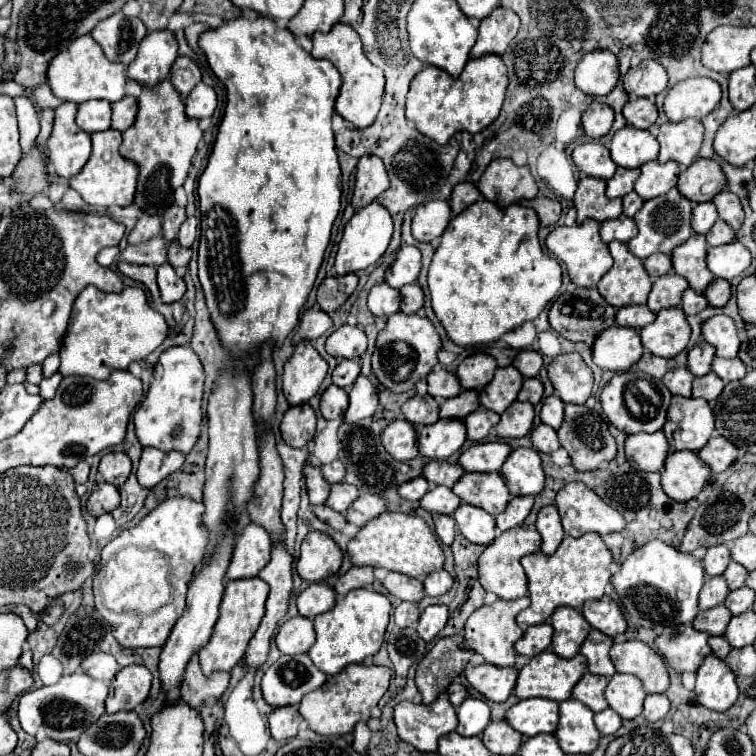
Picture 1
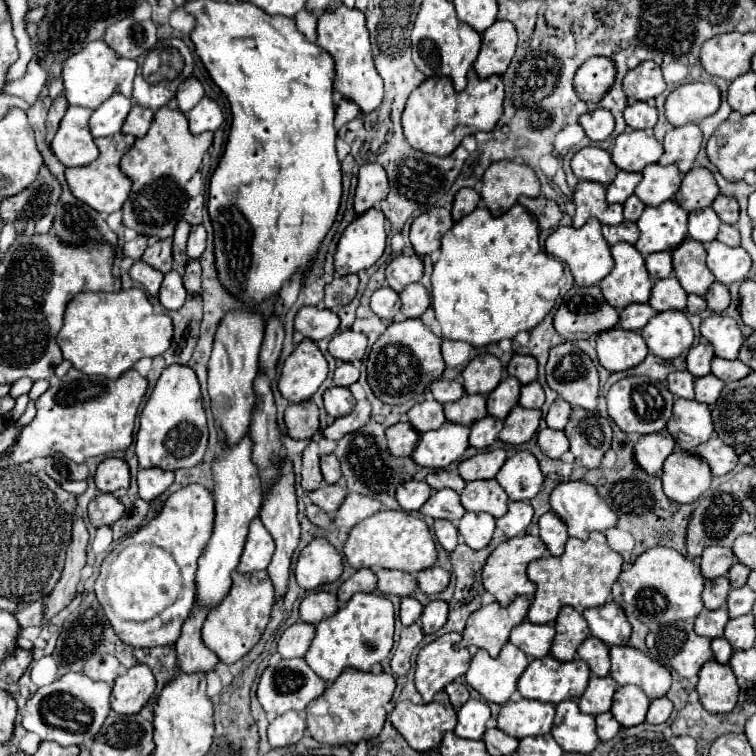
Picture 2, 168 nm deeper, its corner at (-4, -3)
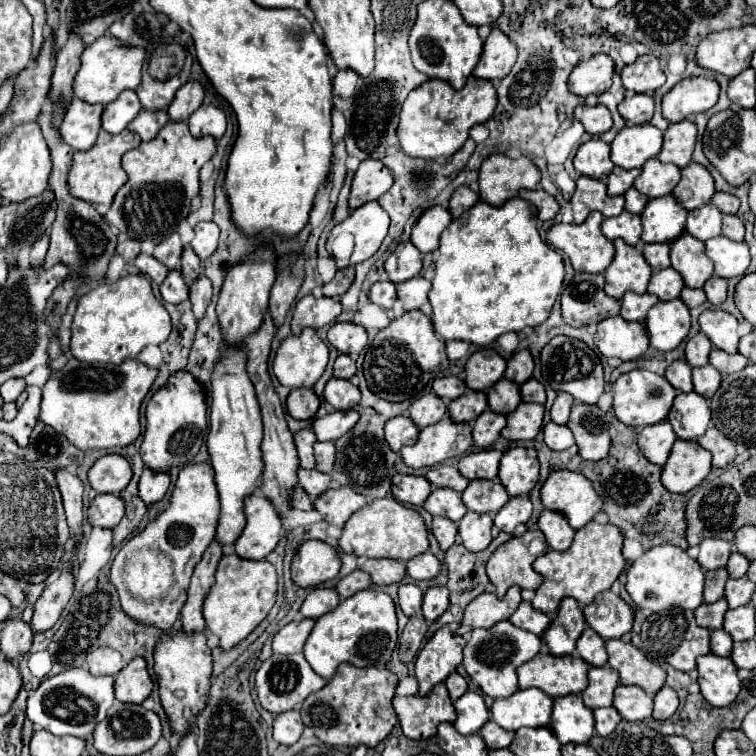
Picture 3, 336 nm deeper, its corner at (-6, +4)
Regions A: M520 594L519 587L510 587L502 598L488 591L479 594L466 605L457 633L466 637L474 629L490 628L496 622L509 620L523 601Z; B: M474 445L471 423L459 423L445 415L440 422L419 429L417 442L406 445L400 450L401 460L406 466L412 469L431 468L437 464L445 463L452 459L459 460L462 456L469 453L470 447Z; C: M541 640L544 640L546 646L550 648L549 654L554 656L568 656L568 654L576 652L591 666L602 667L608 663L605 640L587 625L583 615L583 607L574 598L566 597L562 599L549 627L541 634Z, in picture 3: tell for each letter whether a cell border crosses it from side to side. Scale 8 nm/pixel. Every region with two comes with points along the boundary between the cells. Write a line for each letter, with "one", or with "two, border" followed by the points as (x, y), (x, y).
A: one
B: one
C: two, border (587, 625), (577, 638), (574, 648), (576, 651)

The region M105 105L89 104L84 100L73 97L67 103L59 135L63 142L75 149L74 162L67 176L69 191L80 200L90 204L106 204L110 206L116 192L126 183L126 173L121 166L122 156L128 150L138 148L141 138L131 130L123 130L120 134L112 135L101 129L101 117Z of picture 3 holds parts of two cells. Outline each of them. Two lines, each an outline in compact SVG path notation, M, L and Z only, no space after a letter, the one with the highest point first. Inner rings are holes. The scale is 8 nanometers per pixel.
M73 97L67 103L64 119L58 131L63 142L72 146L75 151L84 151L94 146L102 127L101 117L104 108L103 104L89 104Z
M100 129L96 143L90 149L74 151L74 162L67 176L69 191L80 200L90 204L106 204L110 206L116 192L126 183L126 173L121 166L122 156L128 150L138 148L141 138L131 130L123 130L120 134L112 135Z

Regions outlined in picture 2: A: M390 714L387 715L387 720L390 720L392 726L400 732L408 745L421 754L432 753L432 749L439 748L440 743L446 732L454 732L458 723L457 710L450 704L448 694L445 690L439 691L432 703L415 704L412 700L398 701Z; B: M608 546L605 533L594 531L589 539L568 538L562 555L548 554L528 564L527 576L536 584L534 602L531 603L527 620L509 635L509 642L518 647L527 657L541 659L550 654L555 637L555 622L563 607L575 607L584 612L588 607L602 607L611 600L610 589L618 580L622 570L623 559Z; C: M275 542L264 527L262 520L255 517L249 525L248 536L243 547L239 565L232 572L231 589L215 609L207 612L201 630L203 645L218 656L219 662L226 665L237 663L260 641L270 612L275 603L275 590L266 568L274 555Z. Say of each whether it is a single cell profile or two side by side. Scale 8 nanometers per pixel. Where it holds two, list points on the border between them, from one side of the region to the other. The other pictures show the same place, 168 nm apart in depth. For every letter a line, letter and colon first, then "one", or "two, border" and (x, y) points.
A: one
B: two, border (527, 619), (529, 622), (553, 625)
C: two, border (235, 570), (241, 573), (265, 570)

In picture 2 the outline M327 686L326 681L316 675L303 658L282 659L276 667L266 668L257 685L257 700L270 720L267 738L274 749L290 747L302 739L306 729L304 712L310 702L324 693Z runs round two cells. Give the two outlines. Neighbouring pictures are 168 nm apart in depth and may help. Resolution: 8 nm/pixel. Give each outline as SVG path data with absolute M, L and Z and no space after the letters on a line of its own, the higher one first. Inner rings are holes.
M303 658L282 659L276 667L269 667L261 674L257 685L259 704L267 713L267 718L273 719L287 711L304 713L310 702L324 693L328 684L322 677L316 675L308 662Z
M287 711L278 715L278 717L270 719L268 726L268 742L274 749L276 747L290 747L295 745L306 729L306 720L304 713L297 711Z

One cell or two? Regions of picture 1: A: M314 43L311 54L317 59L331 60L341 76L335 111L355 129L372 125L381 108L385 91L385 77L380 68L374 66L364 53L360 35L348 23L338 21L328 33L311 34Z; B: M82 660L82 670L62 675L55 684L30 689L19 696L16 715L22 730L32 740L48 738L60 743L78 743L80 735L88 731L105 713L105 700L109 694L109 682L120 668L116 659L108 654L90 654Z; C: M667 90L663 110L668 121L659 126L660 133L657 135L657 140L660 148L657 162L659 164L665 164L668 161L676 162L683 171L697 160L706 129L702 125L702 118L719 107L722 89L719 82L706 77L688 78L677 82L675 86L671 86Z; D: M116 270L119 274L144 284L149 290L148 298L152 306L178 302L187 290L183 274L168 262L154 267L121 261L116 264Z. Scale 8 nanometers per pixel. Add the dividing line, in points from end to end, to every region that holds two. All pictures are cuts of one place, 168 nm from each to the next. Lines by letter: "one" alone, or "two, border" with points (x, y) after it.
A: one
B: two, border (81, 671), (95, 678), (108, 683)
C: two, border (668, 121), (682, 121), (687, 117), (694, 117), (701, 121)
D: two, border (157, 267), (156, 282), (161, 302)

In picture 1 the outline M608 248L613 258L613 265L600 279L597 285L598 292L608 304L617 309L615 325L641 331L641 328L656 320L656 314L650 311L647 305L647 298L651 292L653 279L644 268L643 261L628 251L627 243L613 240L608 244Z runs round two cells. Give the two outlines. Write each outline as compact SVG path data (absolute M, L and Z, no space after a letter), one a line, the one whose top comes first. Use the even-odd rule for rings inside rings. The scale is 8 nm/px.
M613 240L608 248L613 265L597 285L602 298L616 309L630 304L647 305L653 279L643 261L628 251L625 242Z
M630 304L629 306L622 306L622 308L617 309L615 325L641 331L641 328L656 320L655 316L656 314L650 311L648 305Z

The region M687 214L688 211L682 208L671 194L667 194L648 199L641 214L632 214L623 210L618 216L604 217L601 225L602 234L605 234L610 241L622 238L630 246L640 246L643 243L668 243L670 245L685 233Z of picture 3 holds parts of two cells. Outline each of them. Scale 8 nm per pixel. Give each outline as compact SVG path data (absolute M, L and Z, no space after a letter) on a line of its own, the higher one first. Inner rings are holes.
M671 194L648 199L646 207L642 209L642 213L640 214L643 227L641 244L668 243L670 245L671 242L674 242L674 240L677 240L685 233L687 214L688 211L682 208Z
M623 210L618 216L604 217L601 229L602 234L605 234L610 241L622 238L630 246L641 244L643 227L640 214L632 214Z

